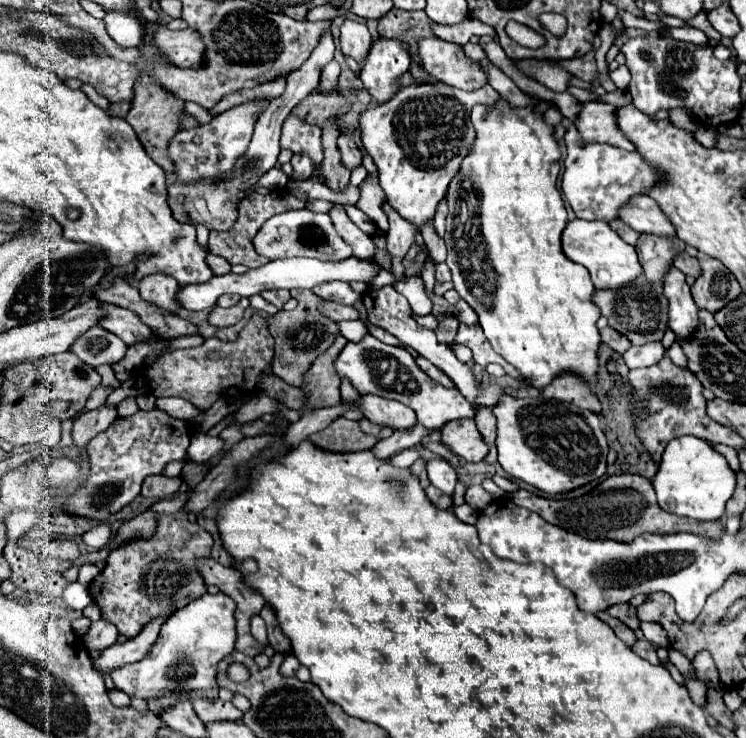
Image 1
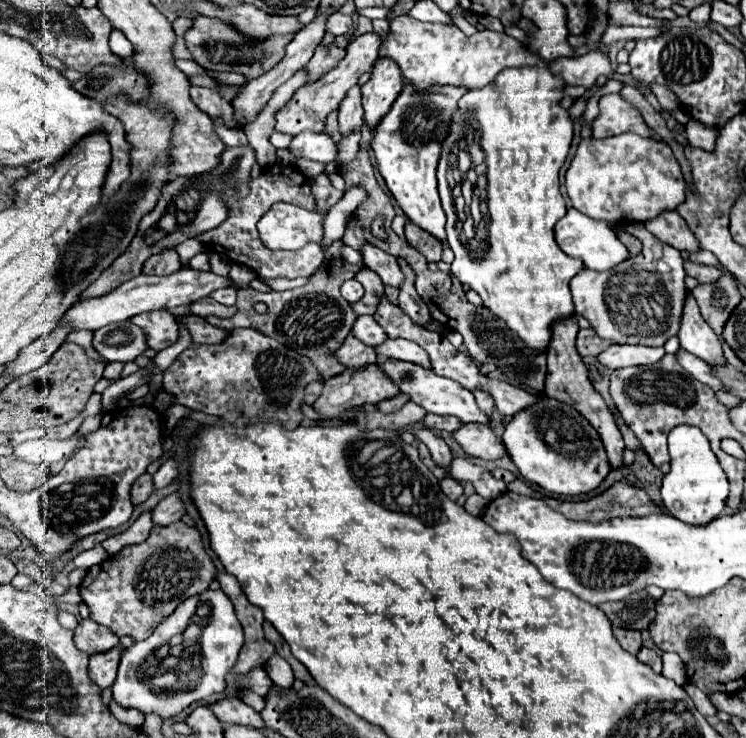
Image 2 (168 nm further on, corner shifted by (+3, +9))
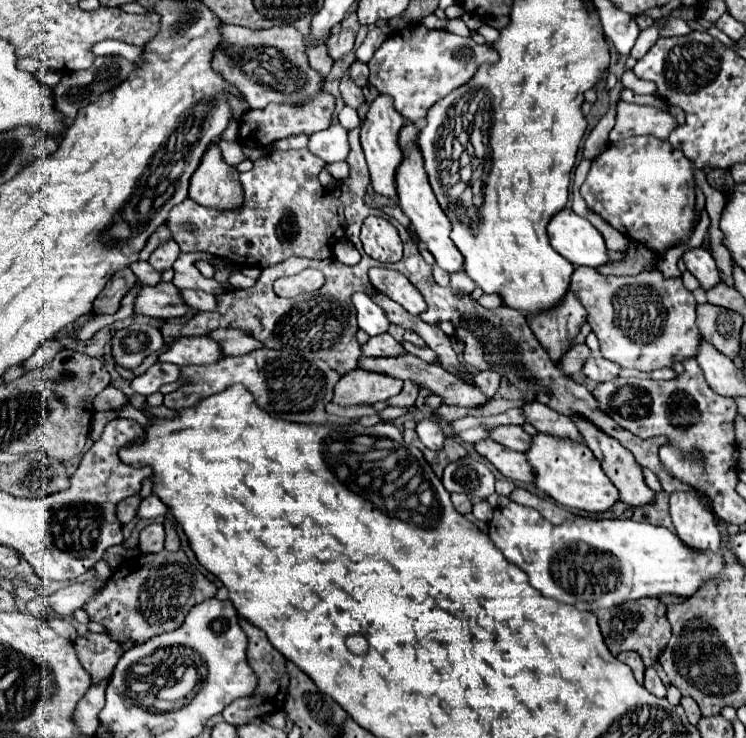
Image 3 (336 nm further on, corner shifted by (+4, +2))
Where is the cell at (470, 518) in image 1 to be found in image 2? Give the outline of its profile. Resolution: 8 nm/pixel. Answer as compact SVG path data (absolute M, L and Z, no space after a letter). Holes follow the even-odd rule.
M473 494L473 496L469 496L467 502L465 502L465 510L467 510L469 514L473 514L473 516L483 516L487 504L489 504L487 498L483 498L483 496L479 496L479 494Z

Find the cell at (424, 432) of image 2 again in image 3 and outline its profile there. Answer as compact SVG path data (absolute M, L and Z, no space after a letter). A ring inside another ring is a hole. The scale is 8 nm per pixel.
M422 419L416 427L416 433L418 433L420 441L432 451L440 449L440 445L444 445L444 439L446 439L440 429L440 423L434 419Z

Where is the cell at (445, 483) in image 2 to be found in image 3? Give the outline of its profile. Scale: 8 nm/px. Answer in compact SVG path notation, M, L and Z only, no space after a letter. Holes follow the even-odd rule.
M452 493L452 503L454 503L454 507L462 513L462 515L466 515L466 513L470 513L472 511L472 503L470 503L470 499L462 493Z

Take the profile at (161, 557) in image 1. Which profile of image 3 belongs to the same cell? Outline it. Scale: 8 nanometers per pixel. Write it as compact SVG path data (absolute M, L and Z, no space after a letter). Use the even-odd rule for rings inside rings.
M162 549L154 555L136 555L122 561L104 587L86 601L84 611L90 615L90 621L106 627L112 641L124 643L130 639L134 643L146 643L154 635L178 629L186 613L194 605L214 597L214 593L216 585L194 569L182 549L174 553Z

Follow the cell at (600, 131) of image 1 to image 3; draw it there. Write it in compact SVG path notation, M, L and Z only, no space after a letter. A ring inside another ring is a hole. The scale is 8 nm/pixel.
M618 101L616 125L608 137L610 141L622 141L634 135L652 135L656 139L666 139L674 127L676 121L668 111Z

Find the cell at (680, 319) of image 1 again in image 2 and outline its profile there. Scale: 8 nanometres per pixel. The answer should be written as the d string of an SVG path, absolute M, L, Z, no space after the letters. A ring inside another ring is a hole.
M691 294L685 302L685 314L683 314L683 320L681 320L679 342L681 342L683 350L695 354L697 358L707 362L709 366L713 366L713 368L725 366L721 338L701 318L701 314L697 310L697 302L693 302Z

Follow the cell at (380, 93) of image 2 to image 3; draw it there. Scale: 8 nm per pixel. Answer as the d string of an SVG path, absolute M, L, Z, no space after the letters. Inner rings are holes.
M378 95L374 101L370 101L368 107L368 117L362 123L362 131L360 131L360 143L368 161L368 169L370 169L370 177L372 177L372 187L382 193L388 195L392 199L396 199L396 187L394 187L394 171L400 165L400 147L398 147L398 131L404 125L404 117L400 117L400 113L396 113L394 101L392 97L386 95Z

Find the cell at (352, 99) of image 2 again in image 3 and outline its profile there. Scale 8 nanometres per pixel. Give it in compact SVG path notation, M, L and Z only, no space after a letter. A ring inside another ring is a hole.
M348 75L342 77L340 81L340 93L342 93L342 99L348 107L354 107L354 109L360 109L360 105L364 105L364 95L362 95L362 89L358 85L354 85Z

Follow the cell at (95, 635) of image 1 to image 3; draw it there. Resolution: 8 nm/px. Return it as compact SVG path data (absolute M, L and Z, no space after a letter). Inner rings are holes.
M86 633L74 641L74 649L92 681L108 679L124 653L120 643L112 641L106 633Z

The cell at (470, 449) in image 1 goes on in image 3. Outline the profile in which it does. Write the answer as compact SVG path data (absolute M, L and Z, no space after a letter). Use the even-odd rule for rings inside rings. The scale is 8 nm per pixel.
M484 439L474 443L474 449L488 459L504 477L512 481L522 481L522 483L532 483L532 469L526 463L524 455L518 451L512 451L492 439Z

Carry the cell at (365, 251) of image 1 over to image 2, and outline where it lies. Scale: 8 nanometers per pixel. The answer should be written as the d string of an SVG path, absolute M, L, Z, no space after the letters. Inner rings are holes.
M365 244L363 246L363 260L365 260L367 268L371 268L373 272L377 272L381 276L383 284L401 288L401 284L405 282L405 274L401 272L399 262L393 256L385 254L383 250Z

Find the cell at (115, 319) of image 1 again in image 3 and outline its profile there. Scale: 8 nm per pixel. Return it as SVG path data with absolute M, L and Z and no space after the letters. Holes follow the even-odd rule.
M176 337L168 351L160 355L160 361L174 365L208 365L220 357L222 351L210 337Z

